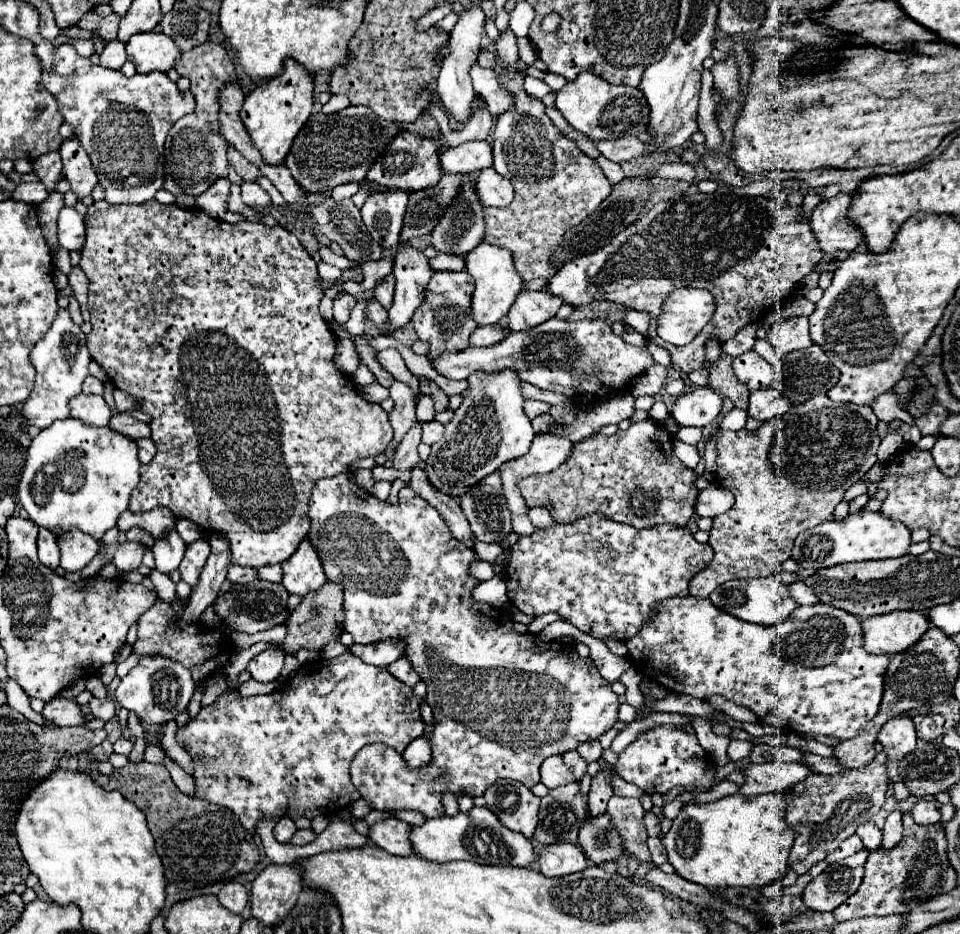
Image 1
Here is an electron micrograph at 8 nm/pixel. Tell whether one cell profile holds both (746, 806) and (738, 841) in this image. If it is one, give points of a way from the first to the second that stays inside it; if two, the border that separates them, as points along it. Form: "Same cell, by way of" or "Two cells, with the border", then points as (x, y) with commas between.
Same cell, by way of (744, 824)

